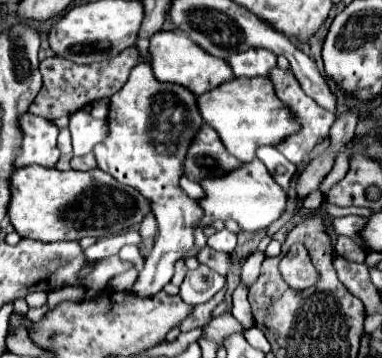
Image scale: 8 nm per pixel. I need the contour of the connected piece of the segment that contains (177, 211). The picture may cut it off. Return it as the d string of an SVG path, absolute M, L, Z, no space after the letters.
M138 63L126 85L110 99L108 125L108 137L94 147L98 167L118 183L138 189L150 201L150 209L158 221L156 243L144 259L144 267L132 289L138 297L150 297L170 283L174 263L190 255L194 245L192 225L202 217L202 211L180 189L178 179L182 175L184 155L202 125L202 117L196 109L196 97L186 87L156 81L150 63Z

